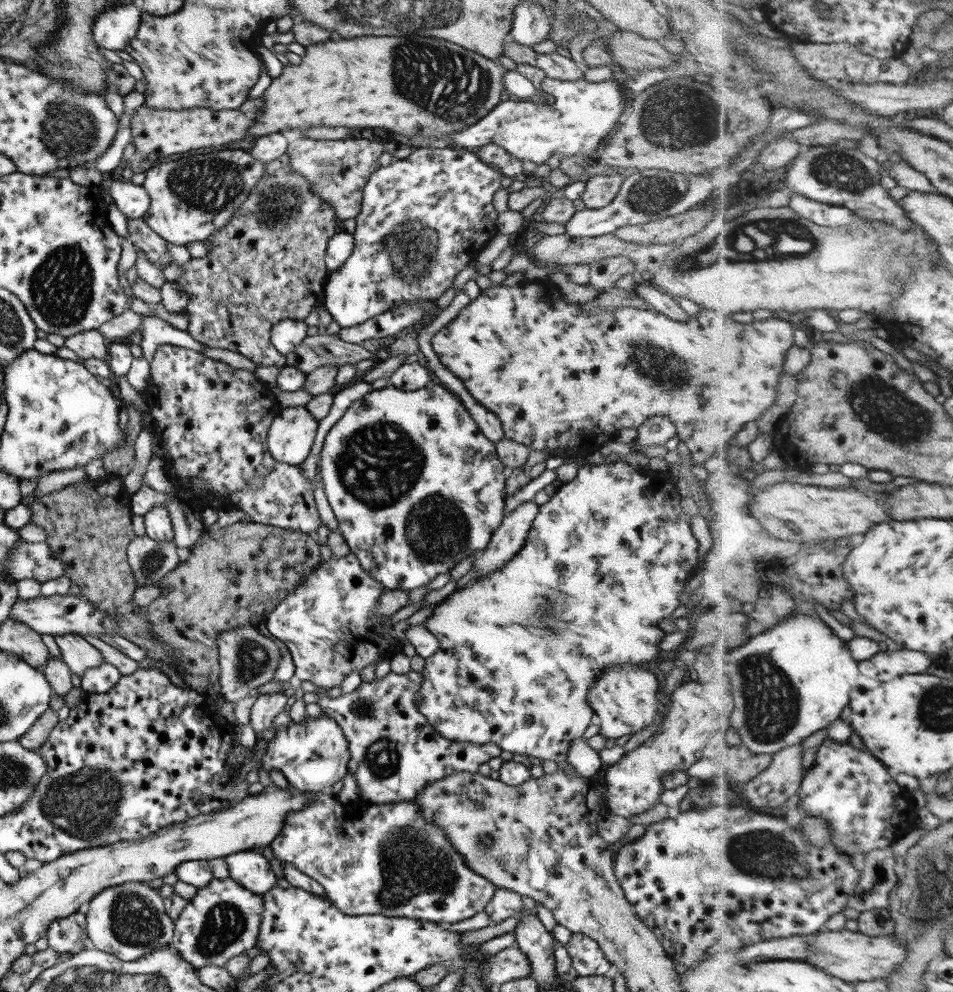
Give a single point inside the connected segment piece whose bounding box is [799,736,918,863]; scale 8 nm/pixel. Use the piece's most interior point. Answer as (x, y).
(851, 789)

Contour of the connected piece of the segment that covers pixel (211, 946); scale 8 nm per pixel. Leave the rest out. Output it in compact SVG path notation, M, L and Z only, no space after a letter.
M230 877L212 879L197 890L196 896L188 901L175 920L171 946L176 947L183 960L196 970L208 964L225 967L228 960L245 954L258 944L262 911L261 894L250 892Z

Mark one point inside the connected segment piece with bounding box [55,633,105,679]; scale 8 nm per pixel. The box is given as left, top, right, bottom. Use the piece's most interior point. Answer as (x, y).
(74, 652)

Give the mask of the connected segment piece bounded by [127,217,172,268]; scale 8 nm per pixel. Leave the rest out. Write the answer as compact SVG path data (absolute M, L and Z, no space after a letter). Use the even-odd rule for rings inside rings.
M130 218L127 223L129 238L134 247L144 253L151 263L158 264L162 268L172 264L169 243L156 234L143 218Z

